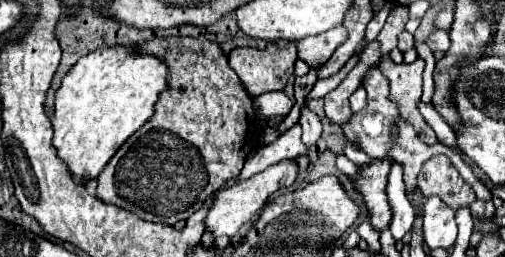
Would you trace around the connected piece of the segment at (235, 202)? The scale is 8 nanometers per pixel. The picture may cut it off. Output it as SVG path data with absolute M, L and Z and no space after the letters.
M286 159L286 161L278 161L278 163L270 165L270 167L264 169L262 173L258 173L258 175L246 179L246 181L240 181L238 185L234 185L234 187L222 191L222 193L216 197L212 209L210 209L208 217L206 217L206 229L212 231L214 237L222 237L222 235L234 237L234 235L238 233L238 229L240 229L246 221L250 221L258 211L262 211L262 207L266 205L266 201L268 201L268 197L270 197L272 193L276 193L276 191L280 191L280 189L292 187L294 181L296 181L296 177L298 177L298 163L292 161L292 159L290 159L290 161Z

